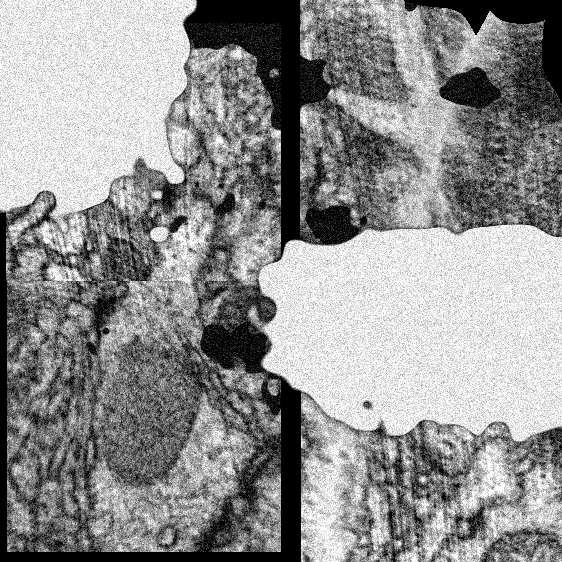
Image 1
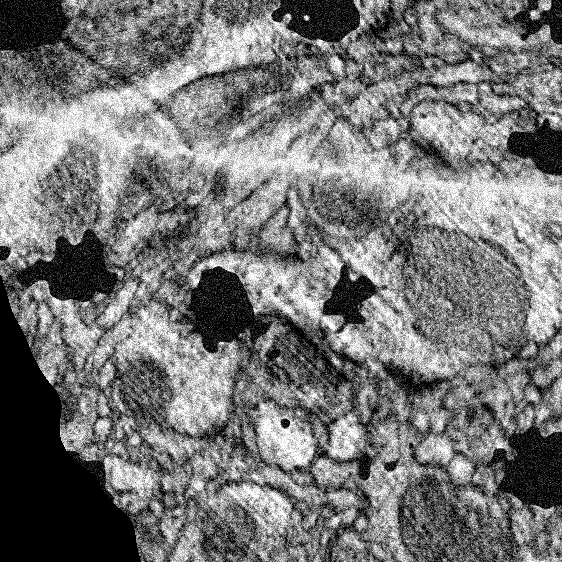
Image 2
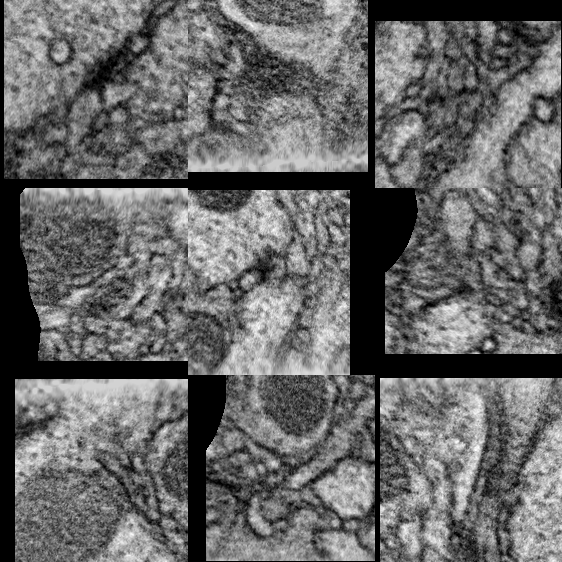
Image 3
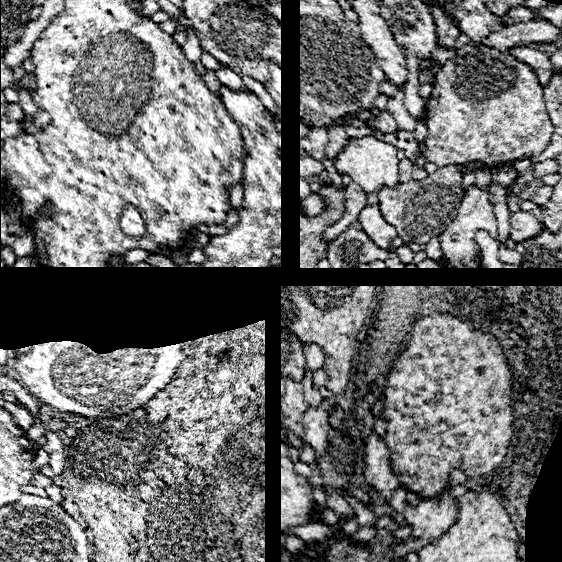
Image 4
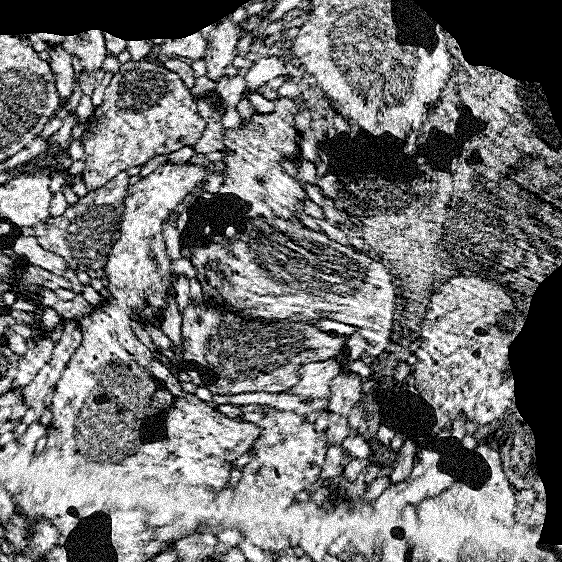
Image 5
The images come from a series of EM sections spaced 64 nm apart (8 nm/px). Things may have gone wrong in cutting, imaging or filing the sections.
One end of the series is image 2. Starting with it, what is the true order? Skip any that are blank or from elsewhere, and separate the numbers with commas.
2, 1, 3, 5, 4

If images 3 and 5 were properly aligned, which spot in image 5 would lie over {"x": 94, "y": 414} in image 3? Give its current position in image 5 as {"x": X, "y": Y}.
{"x": 133, "y": 292}

